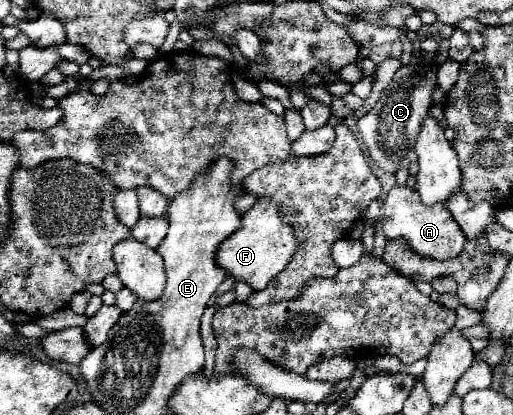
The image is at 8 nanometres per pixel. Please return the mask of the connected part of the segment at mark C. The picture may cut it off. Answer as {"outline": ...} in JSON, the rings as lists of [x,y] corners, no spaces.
{"outline":[[[439,22],[439,46],[433,52],[433,58],[431,58],[433,62],[427,62],[427,26],[421,26],[417,30],[417,38],[413,40],[413,60],[409,62],[409,66],[401,66],[395,72],[393,82],[383,90],[375,108],[357,120],[359,136],[369,150],[369,156],[373,158],[373,162],[379,168],[383,168],[389,174],[393,174],[401,166],[409,166],[413,160],[417,160],[413,144],[417,140],[423,116],[427,116],[427,112],[433,104],[431,102],[431,90],[437,84],[435,80],[437,80],[439,64],[445,62],[447,57],[449,58],[447,49],[449,51],[450,39],[447,40],[443,34],[443,30],[447,30],[447,28],[449,26],[443,26]]]}

